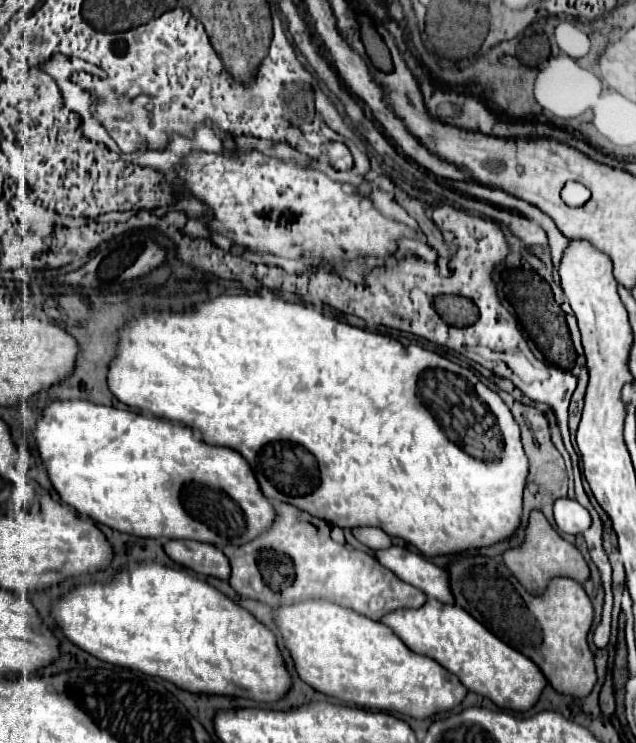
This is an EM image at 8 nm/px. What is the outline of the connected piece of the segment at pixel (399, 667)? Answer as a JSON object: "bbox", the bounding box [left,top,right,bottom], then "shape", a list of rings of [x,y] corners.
{"bbox":[275,600,467,720],"shape":[[[303,600],[295,606],[275,608],[275,620],[283,634],[285,646],[291,650],[291,656],[295,660],[295,668],[301,680],[313,686],[315,690],[331,698],[337,698],[345,704],[371,708],[371,710],[383,710],[383,712],[399,712],[399,714],[423,720],[433,714],[453,710],[467,696],[467,688],[459,682],[455,674],[439,666],[433,658],[427,658],[409,650],[389,626],[369,620],[349,608],[341,608],[325,600]]]}

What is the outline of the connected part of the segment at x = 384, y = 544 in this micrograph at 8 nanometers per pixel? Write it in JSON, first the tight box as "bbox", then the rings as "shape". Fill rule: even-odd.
{"bbox":[353,528,391,550],"shape":[[[353,528],[353,536],[369,546],[371,550],[381,550],[381,548],[389,548],[391,546],[391,538],[379,530],[379,528]]]}

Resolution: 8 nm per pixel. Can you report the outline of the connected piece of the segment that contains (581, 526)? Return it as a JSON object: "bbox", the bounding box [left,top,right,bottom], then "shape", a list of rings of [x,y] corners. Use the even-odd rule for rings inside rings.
{"bbox":[553,498,591,534],"shape":[[[559,498],[555,502],[553,512],[555,512],[555,522],[561,532],[579,534],[591,526],[591,514],[581,504],[577,504],[577,500]]]}

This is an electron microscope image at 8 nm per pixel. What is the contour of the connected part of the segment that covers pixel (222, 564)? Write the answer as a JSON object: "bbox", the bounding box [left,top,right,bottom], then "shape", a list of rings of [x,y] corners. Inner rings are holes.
{"bbox":[165,540,229,580],"shape":[[[169,540],[165,542],[165,552],[173,562],[197,574],[229,580],[229,560],[219,548],[211,544],[195,540]]]}

